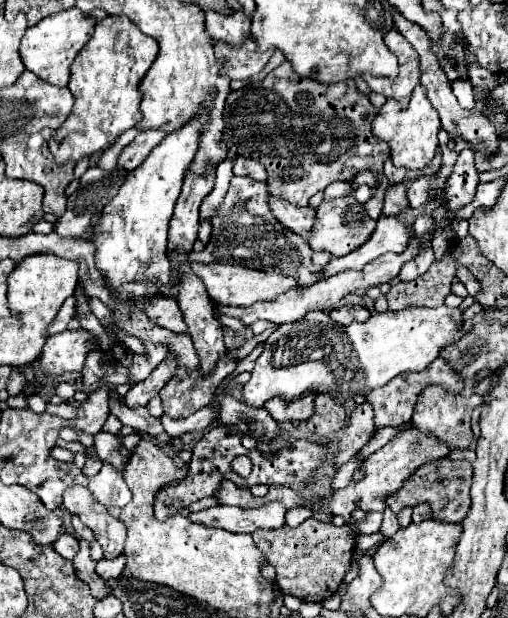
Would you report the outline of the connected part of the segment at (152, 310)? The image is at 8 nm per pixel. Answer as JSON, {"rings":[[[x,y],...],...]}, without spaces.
{"rings":[[[145,297],[143,309],[145,315],[159,327],[165,327],[173,333],[187,333],[187,325],[183,321],[183,313],[177,305],[177,301],[173,299],[165,299],[165,297]]]}

